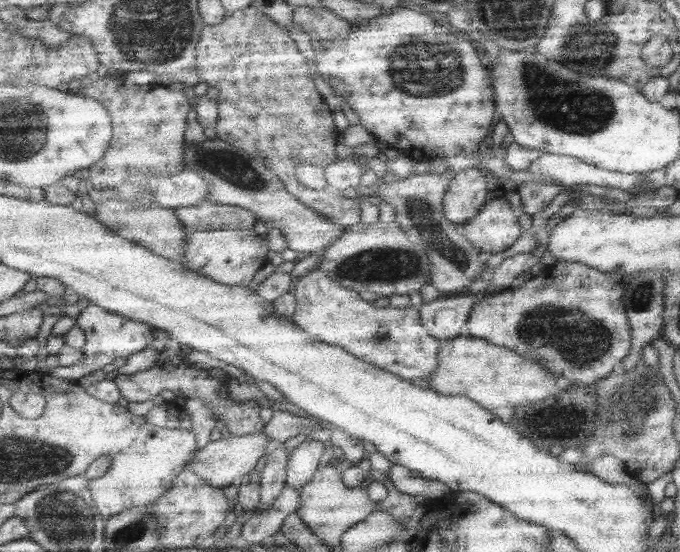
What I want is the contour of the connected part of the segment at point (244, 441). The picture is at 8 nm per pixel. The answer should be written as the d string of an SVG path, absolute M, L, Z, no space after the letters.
M266 433L249 434L248 436L231 435L229 438L213 441L206 448L198 450L198 455L193 458L188 467L195 470L202 478L219 489L228 488L228 486L237 486L245 477L253 473L262 460L262 456L268 456L274 445L270 436Z

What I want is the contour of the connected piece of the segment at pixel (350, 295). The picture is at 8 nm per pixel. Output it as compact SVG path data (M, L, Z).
M317 267L296 281L293 292L298 297L298 311L293 318L306 332L332 346L344 346L366 362L429 388L429 377L438 366L438 351L443 342L429 333L418 308L378 308Z

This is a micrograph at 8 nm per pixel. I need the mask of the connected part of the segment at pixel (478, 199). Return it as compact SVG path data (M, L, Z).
M480 165L454 174L444 199L444 216L454 227L470 221L486 205L488 183Z

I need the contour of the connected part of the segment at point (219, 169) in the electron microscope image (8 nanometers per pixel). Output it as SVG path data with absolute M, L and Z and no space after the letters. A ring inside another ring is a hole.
M208 140L208 142L188 146L186 170L196 170L202 174L202 178L210 182L209 201L254 211L263 225L282 231L289 243L288 248L292 248L299 255L322 252L346 235L346 227L330 222L325 215L306 206L292 192L289 192L285 182L266 166L262 158L248 156L234 144L222 140Z

